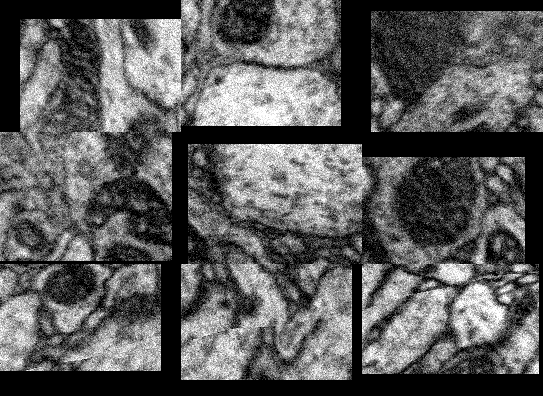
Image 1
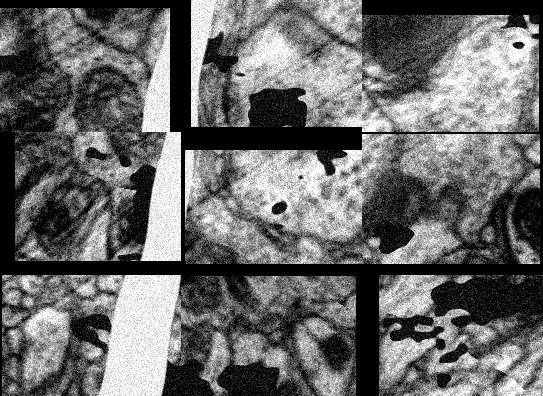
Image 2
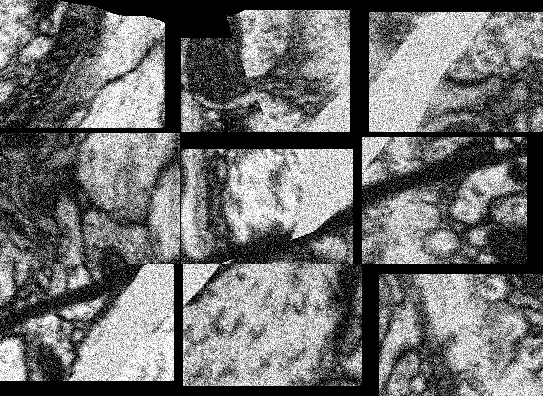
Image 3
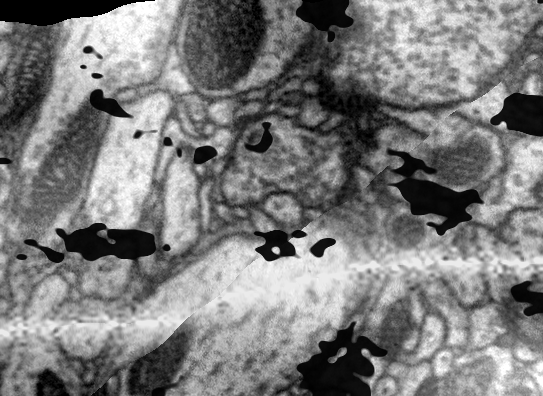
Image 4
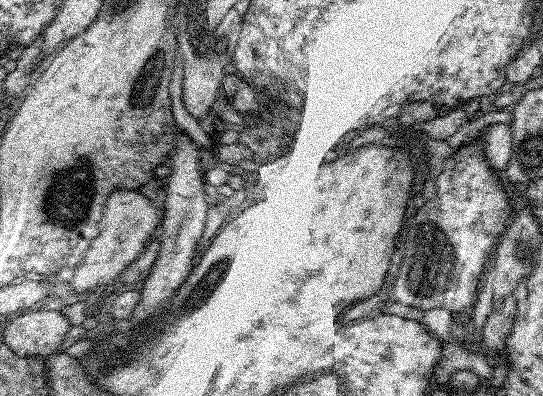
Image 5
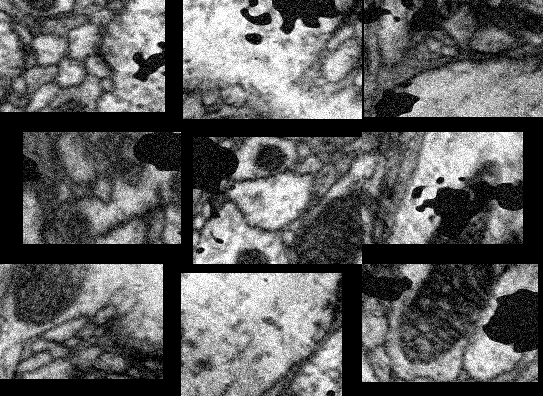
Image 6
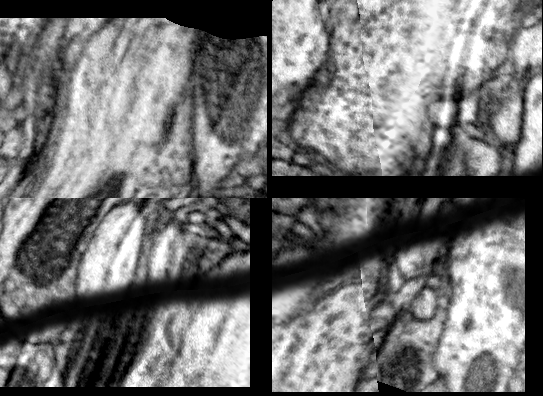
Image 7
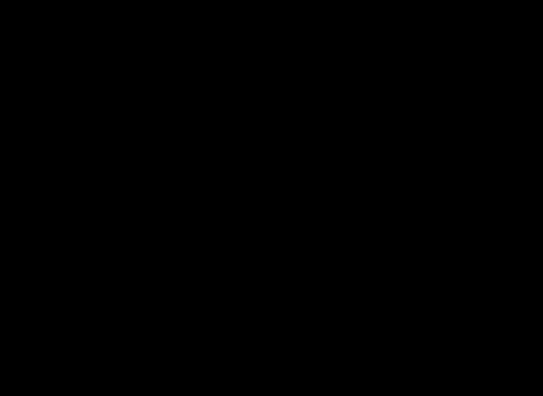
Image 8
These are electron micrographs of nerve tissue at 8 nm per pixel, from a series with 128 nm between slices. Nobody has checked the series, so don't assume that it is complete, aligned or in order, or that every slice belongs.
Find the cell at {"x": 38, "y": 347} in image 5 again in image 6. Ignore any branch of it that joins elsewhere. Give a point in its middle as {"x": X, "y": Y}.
{"x": 276, "y": 202}

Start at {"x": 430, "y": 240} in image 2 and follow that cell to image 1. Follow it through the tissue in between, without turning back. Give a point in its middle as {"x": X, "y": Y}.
{"x": 325, "y": 363}

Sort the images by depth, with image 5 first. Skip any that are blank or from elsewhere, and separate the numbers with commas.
5, 7, 6, 4, 3, 1, 2

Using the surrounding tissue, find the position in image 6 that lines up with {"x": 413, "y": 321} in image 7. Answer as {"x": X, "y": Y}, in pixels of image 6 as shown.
{"x": 64, "y": 97}

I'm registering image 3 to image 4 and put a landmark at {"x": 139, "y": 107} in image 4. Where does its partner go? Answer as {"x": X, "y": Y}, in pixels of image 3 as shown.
{"x": 133, "y": 113}

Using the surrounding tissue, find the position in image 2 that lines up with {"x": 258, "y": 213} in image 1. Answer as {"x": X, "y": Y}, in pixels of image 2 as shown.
{"x": 267, "y": 210}

